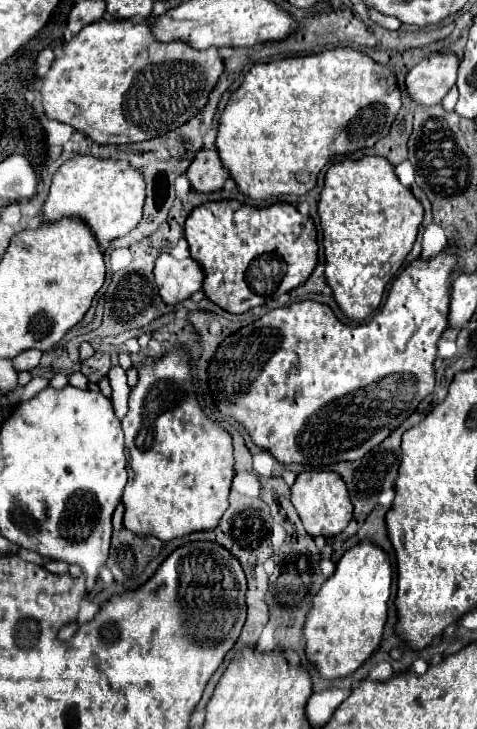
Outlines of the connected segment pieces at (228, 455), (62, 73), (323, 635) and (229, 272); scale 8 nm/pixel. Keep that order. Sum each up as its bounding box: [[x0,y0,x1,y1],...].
[[122,348,234,542],[35,18,224,144],[302,544,392,680],[184,200,318,314]]

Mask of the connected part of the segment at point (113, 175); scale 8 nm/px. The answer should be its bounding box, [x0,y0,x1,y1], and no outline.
[42,154,144,248]

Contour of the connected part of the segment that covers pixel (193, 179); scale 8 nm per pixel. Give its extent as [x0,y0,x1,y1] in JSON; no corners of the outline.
[186,150,230,192]

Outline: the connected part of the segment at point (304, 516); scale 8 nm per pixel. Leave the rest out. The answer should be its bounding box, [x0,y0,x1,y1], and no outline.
[290,472,352,536]

